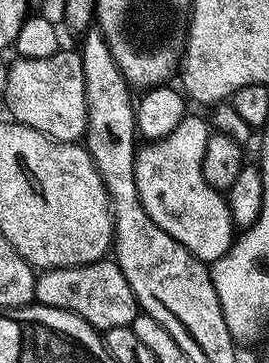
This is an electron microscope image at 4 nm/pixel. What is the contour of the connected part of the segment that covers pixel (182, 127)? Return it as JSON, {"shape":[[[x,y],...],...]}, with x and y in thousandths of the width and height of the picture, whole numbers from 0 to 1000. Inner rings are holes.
{"shape":[[[695,317],[677,336],[621,377],[599,377],[535,399],[498,435],[498,479],[506,482],[506,515],[520,526],[520,548],[535,581],[587,617],[654,669],[669,669],[721,708],[747,719],[792,725],[829,708],[855,678],[877,661],[877,623],[855,598],[855,576],[840,565],[840,545],[814,523],[796,521],[758,493],[751,452],[758,449],[758,405],[773,394],[788,355],[736,322]]]}

